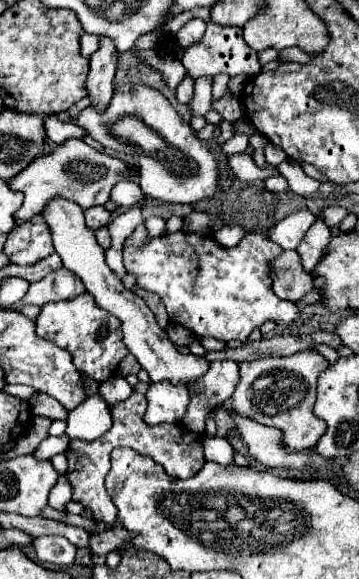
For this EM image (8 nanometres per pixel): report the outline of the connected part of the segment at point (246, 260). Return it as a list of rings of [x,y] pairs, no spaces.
[[[140,225],[140,227],[136,227],[136,231],[132,233],[132,237],[126,239],[126,243],[124,243],[124,267],[126,267],[128,273],[134,273],[134,275],[136,275],[136,285],[138,285],[138,287],[148,289],[148,291],[154,291],[154,293],[160,295],[160,299],[162,299],[162,303],[164,303],[164,307],[166,307],[166,311],[168,311],[172,323],[178,323],[178,325],[190,329],[196,337],[214,337],[214,339],[220,339],[220,341],[230,341],[230,339],[246,341],[248,335],[250,335],[250,331],[252,331],[254,327],[260,327],[266,319],[274,319],[278,325],[284,325],[284,327],[286,327],[286,325],[292,325],[292,323],[300,317],[300,309],[296,307],[296,303],[278,299],[278,297],[274,295],[274,291],[270,289],[270,265],[268,265],[268,259],[274,259],[280,251],[282,251],[280,245],[272,243],[266,233],[252,233],[252,235],[246,235],[246,237],[240,241],[240,245],[236,245],[234,249],[222,249],[220,245],[214,245],[214,239],[212,239],[212,237],[198,237],[198,233],[184,233],[184,231],[178,231],[178,233],[164,233],[164,235],[156,237],[156,239],[152,239],[152,241],[148,241],[148,239],[146,239],[146,227]]]

